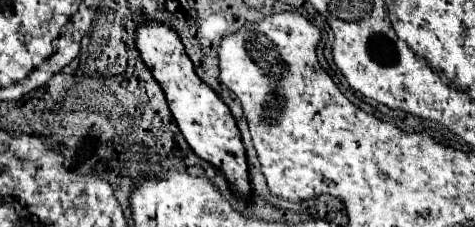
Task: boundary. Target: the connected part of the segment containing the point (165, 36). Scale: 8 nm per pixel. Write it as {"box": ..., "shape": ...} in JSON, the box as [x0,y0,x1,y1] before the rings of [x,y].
{"box":[134,21,250,199],"shape":[[[146,21],[140,23],[134,37],[136,49],[144,61],[144,65],[150,69],[152,77],[158,81],[158,85],[164,91],[164,97],[168,101],[168,107],[172,111],[172,117],[192,147],[192,151],[218,167],[230,185],[232,191],[240,195],[242,199],[250,197],[250,181],[248,181],[248,163],[244,145],[240,141],[240,131],[236,127],[236,121],[230,113],[230,109],[224,105],[224,101],[196,75],[192,61],[186,55],[186,49],[182,45],[182,39],[176,35],[174,29],[158,23],[158,21]]]}

